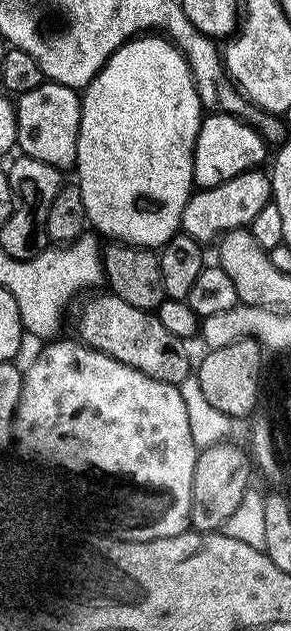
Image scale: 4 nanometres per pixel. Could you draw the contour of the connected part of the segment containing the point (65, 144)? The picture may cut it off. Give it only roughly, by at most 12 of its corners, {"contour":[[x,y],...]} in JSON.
{"contour":[[79,90],[16,101],[17,148],[52,171],[78,163]]}

